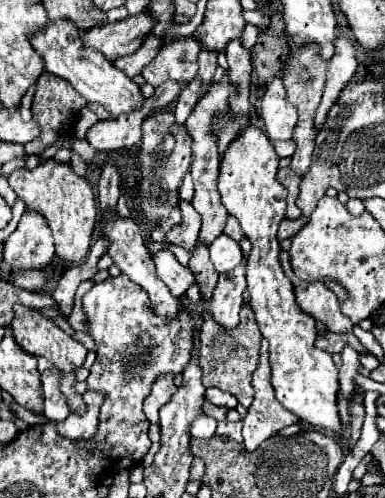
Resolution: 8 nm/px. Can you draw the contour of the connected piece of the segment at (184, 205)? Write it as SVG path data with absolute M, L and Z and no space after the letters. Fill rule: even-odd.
M181 202L179 206L181 206L181 212L183 212L183 222L165 234L165 242L181 246L187 252L193 252L193 246L197 242L197 234L199 234L199 228L201 228L199 214L195 214L195 210L189 202Z

